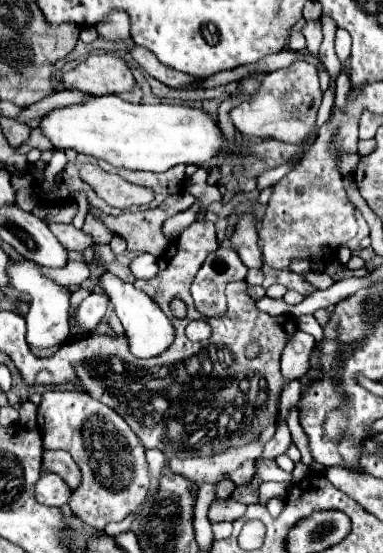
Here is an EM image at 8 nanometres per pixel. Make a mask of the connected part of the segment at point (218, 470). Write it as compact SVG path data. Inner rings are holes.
M255 441L245 447L227 449L213 457L199 457L199 459L171 459L169 469L175 475L183 475L185 479L201 485L201 483L219 483L229 479L229 475L245 461L257 459L263 447Z

